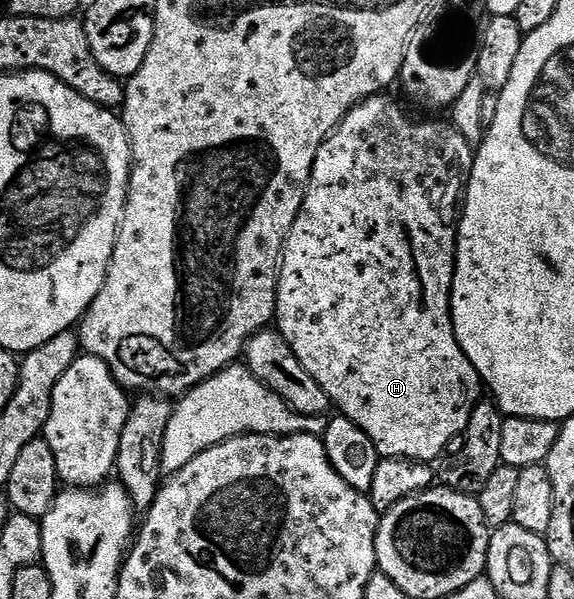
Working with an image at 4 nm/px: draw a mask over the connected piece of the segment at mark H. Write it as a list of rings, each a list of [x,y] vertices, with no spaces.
[[[380,94],[370,96],[368,100],[362,100],[358,106],[352,108],[351,112],[346,116],[334,132],[328,136],[327,141],[321,146],[321,150],[317,150],[317,158],[313,162],[313,170],[311,171],[311,180],[307,184],[307,196],[303,200],[303,209],[297,214],[297,218],[293,222],[293,226],[289,230],[287,240],[283,244],[283,254],[279,265],[279,289],[277,290],[277,298],[275,299],[275,320],[277,321],[277,330],[285,338],[285,342],[289,342],[292,354],[297,358],[297,362],[301,362],[301,366],[305,366],[305,370],[309,370],[309,374],[313,378],[317,378],[317,386],[321,386],[321,390],[325,390],[325,394],[331,400],[332,405],[341,413],[345,419],[352,420],[365,435],[372,440],[373,446],[376,447],[380,457],[384,460],[421,460],[424,462],[435,462],[446,453],[449,442],[455,436],[462,436],[469,422],[469,414],[474,405],[478,404],[481,399],[481,381],[477,370],[473,366],[473,362],[469,362],[469,358],[465,358],[465,354],[461,350],[461,346],[455,337],[455,327],[451,321],[451,287],[453,286],[453,278],[455,277],[455,242],[459,239],[459,217],[463,201],[467,195],[467,183],[471,177],[471,167],[475,164],[475,152],[473,146],[469,142],[465,142],[465,138],[456,130],[454,124],[439,120],[414,120],[411,116],[403,113],[403,108],[399,104],[394,104],[390,100],[390,95]]]

